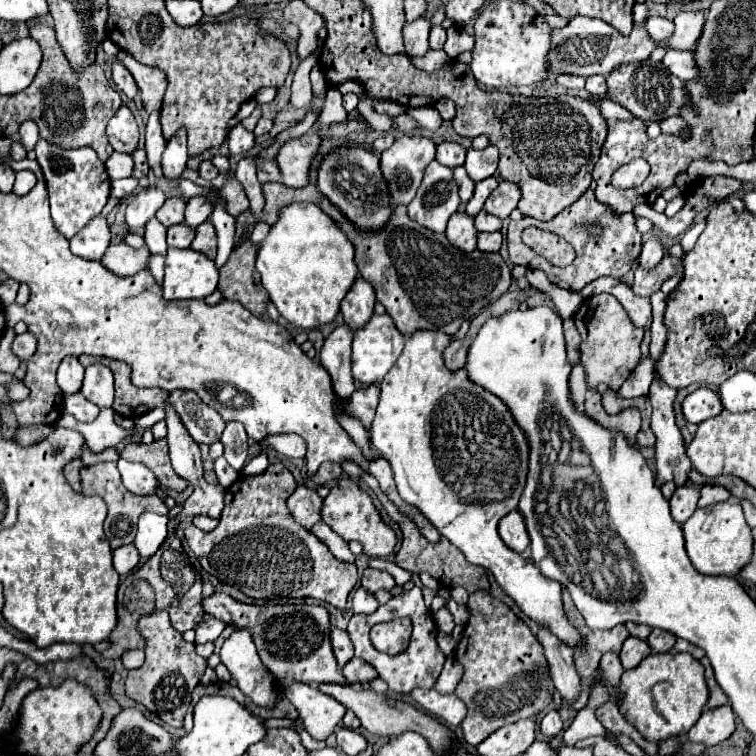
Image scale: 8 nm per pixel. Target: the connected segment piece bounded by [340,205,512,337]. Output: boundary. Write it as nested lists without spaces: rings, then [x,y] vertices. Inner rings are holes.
[[[398,205],[394,209],[390,223],[378,233],[364,235],[356,227],[348,229],[348,225],[340,225],[340,229],[346,233],[346,237],[352,241],[352,245],[356,249],[356,265],[358,265],[360,275],[374,285],[376,301],[380,301],[386,307],[396,329],[404,337],[410,337],[412,333],[416,333],[420,329],[436,329],[446,335],[454,335],[466,319],[480,315],[494,301],[498,301],[500,295],[504,295],[512,285],[512,271],[504,263],[500,253],[482,253],[478,249],[464,253],[464,251],[456,249],[446,239],[446,235],[434,233],[434,231],[418,225],[416,221],[412,221],[406,215],[406,207],[402,207],[402,205]]]

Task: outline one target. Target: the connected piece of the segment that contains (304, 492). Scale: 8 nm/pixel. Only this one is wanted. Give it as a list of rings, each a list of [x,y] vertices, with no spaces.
[[[298,485],[288,499],[292,517],[306,529],[310,529],[316,521],[320,521],[320,505],[322,497],[316,493],[316,489],[306,485]]]

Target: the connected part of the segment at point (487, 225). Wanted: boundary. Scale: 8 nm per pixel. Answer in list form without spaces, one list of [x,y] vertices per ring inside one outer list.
[[[480,211],[476,217],[474,217],[474,223],[476,223],[476,229],[478,231],[500,231],[502,229],[502,221],[496,217],[496,215],[490,215],[486,211]]]

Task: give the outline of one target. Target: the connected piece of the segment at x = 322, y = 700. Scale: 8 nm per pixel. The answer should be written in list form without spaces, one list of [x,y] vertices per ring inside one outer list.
[[[292,681],[284,689],[286,699],[296,707],[298,717],[304,729],[314,739],[326,739],[334,733],[334,727],[342,721],[346,709],[338,701],[332,701],[328,695],[320,693],[318,687],[306,685],[300,681]]]

